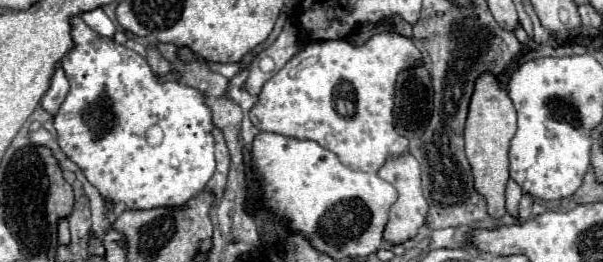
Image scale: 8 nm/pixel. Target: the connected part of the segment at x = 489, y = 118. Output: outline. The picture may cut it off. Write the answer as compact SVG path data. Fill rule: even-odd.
M490 72L480 74L470 100L464 138L466 138L466 156L470 160L472 174L474 174L474 186L486 198L488 214L492 218L502 218L506 214L504 188L510 178L508 148L514 134L516 134L516 110L508 96L508 90L502 86L502 82L494 74Z

